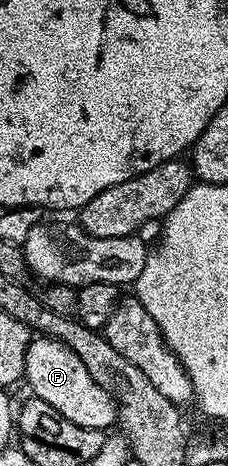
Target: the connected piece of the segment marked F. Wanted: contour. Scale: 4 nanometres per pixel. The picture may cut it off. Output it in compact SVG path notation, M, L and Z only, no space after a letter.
M38 336L33 339L26 353L26 373L24 382L30 385L29 393L33 397L44 400L44 404L52 404L64 420L72 420L80 428L109 431L118 420L118 405L114 398L88 373L84 363L72 348L57 342L55 338Z

